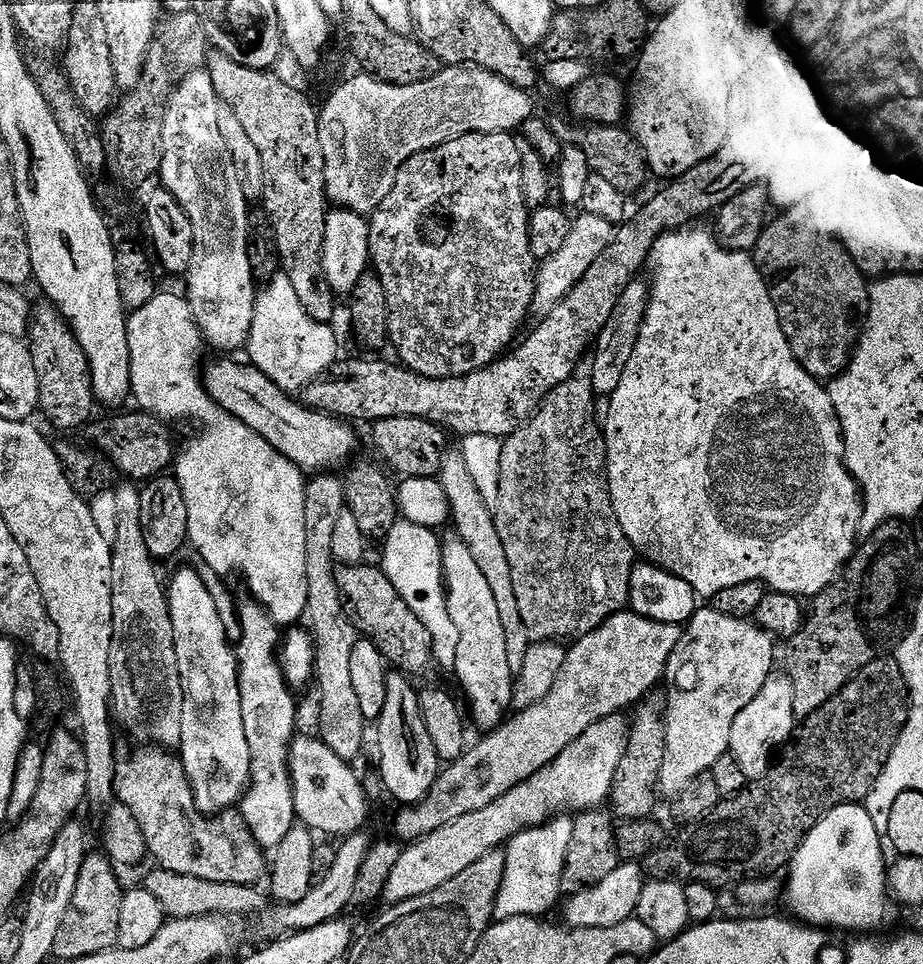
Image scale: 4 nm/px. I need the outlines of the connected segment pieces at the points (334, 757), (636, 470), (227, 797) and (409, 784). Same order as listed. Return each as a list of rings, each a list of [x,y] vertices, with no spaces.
[[[300,734],[293,739],[288,748],[288,777],[292,780],[296,818],[303,827],[324,838],[347,838],[363,829],[360,827],[368,818],[368,800],[352,767],[315,735]]]
[[[700,226],[673,229],[657,237],[649,255],[648,266],[656,272],[650,279],[643,324],[618,388],[608,398],[606,422],[602,424],[607,458],[605,476],[612,509],[633,549],[639,555],[641,552],[647,563],[688,582],[697,597],[711,598],[722,590],[730,590],[730,586],[759,580],[769,591],[815,598],[833,584],[852,559],[858,547],[861,518],[864,516],[859,484],[849,475],[844,462],[840,421],[825,385],[809,375],[794,358],[781,332],[771,293],[762,284],[764,280],[756,267],[755,257],[748,252],[729,252],[719,245],[711,231],[708,233],[696,227]]]
[[[178,569],[172,581],[167,581],[166,591],[182,686],[182,738],[178,757],[184,764],[197,810],[217,814],[239,805],[252,778],[250,744],[242,726],[236,653],[230,640],[228,644],[229,629],[220,617],[221,605],[216,604],[211,590],[194,569]]]
[[[394,670],[388,674],[385,705],[376,721],[380,776],[400,806],[411,806],[424,800],[442,771],[442,761],[422,720],[419,693],[411,684],[403,673]]]

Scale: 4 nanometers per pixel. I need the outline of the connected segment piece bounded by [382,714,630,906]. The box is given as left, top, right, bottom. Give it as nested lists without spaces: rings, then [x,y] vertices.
[[[620,714],[594,722],[544,769],[514,786],[490,806],[465,814],[421,840],[409,843],[401,851],[398,862],[394,862],[390,878],[386,878],[383,903],[400,904],[403,900],[430,894],[430,890],[438,890],[438,886],[446,886],[450,878],[458,878],[458,874],[474,866],[478,858],[503,849],[509,840],[528,828],[537,828],[568,811],[579,814],[599,809],[603,805],[600,803],[611,797],[614,773],[618,771],[618,762],[622,762],[629,727],[629,721]]]

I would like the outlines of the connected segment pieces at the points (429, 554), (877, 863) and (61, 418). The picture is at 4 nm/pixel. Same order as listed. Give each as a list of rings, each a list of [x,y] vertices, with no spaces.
[[[399,519],[384,537],[384,552],[380,567],[394,586],[406,606],[414,612],[416,618],[430,634],[432,639],[432,658],[437,665],[446,670],[455,666],[458,647],[458,630],[454,630],[454,622],[450,622],[448,595],[444,592],[444,568],[440,549],[442,540],[433,529]]]
[[[843,804],[830,810],[810,830],[810,834],[800,843],[800,848],[792,858],[786,880],[786,900],[788,908],[797,921],[821,930],[837,928],[840,932],[852,934],[872,934],[892,916],[894,901],[888,890],[888,868],[886,860],[880,857],[882,833],[874,826],[867,807],[860,804]]]
[[[53,304],[31,305],[26,343],[34,358],[34,370],[38,370],[42,416],[44,412],[45,418],[56,428],[83,429],[93,419],[92,407],[98,404],[92,389],[90,366],[78,338]]]

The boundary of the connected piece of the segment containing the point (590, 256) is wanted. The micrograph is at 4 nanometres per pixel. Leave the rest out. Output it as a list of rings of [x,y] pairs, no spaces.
[[[581,213],[571,224],[568,232],[563,233],[558,248],[551,259],[545,259],[534,276],[535,290],[532,293],[531,313],[538,318],[548,316],[550,310],[565,297],[581,280],[583,274],[594,264],[594,261],[611,240],[612,228],[602,218]]]

